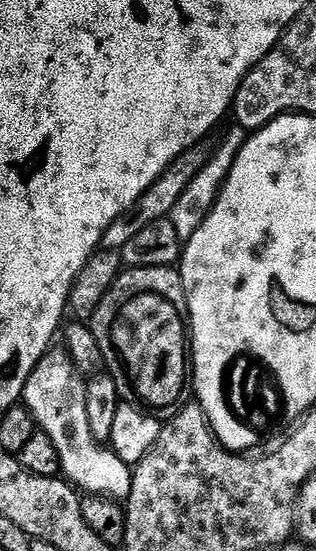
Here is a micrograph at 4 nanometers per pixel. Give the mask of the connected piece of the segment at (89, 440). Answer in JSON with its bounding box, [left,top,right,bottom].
[22,349,133,501]

